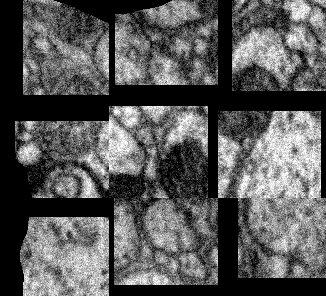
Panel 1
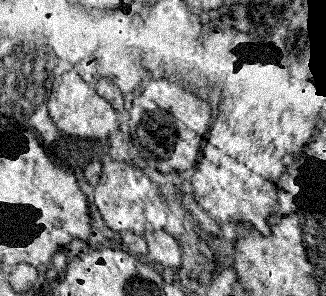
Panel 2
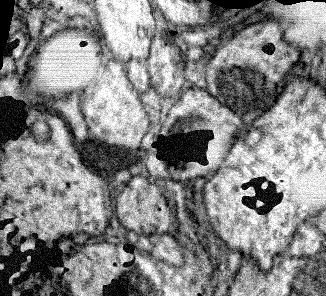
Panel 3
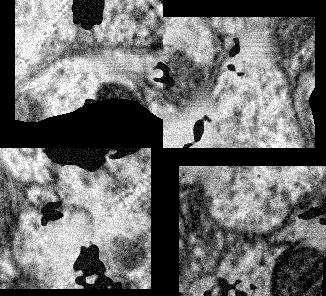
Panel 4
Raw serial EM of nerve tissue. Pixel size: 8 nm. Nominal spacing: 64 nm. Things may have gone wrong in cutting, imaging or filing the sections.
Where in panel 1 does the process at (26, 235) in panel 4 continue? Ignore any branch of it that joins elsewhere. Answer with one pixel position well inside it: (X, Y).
(110, 150)

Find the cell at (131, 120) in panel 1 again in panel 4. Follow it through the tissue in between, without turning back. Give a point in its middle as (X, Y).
(44, 198)

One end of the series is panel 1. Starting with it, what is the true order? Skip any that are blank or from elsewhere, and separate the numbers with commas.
1, 3, 2, 4

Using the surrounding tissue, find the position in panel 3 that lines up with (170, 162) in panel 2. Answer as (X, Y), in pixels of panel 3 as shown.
(189, 170)

